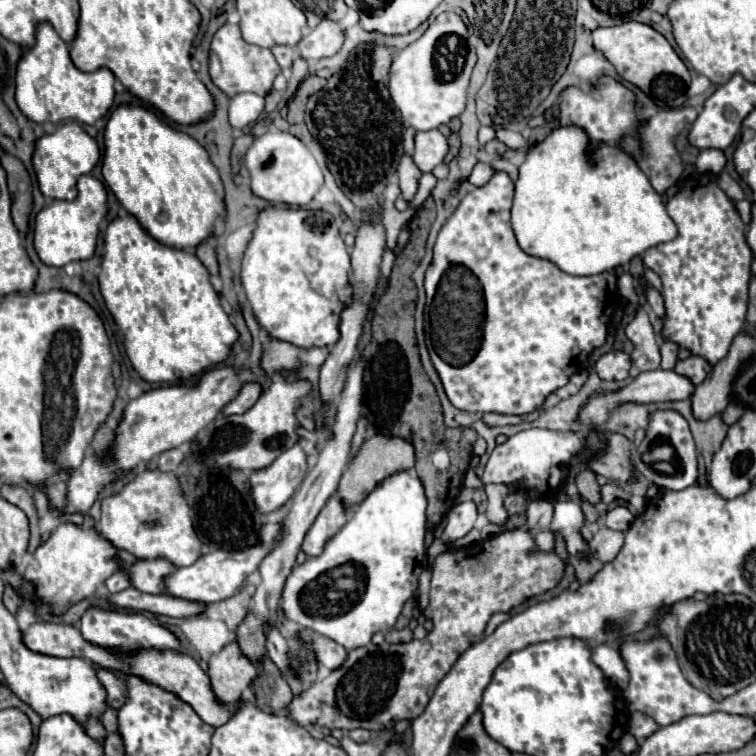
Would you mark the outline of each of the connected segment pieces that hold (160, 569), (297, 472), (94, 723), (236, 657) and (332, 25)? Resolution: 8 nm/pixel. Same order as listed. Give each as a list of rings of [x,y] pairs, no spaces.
[[[138,558],[134,564],[128,564],[124,560],[116,562],[118,570],[128,574],[130,584],[146,594],[164,594],[164,574],[172,574],[172,570],[178,570],[166,558],[154,558],[154,560]]]
[[[296,444],[280,454],[264,470],[252,470],[252,502],[260,514],[270,514],[284,506],[284,502],[294,494],[296,486],[304,480],[308,470],[306,454]]]
[[[88,720],[88,730],[86,730],[86,734],[88,734],[90,738],[96,738],[96,742],[102,744],[102,740],[104,740],[104,736],[106,736],[106,730],[104,730],[104,726],[100,724],[100,720]]]
[[[236,642],[224,646],[218,654],[210,658],[208,664],[212,692],[222,704],[236,702],[256,676],[256,666],[240,652]]]
[[[324,20],[298,42],[298,50],[304,60],[318,60],[334,56],[340,50],[342,42],[344,34],[338,24],[332,20]]]

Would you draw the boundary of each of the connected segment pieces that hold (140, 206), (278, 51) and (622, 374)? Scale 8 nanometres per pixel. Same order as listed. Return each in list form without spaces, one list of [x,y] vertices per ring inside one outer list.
[[[120,104],[108,118],[104,128],[102,176],[118,202],[140,220],[148,234],[172,248],[194,250],[214,230],[216,218],[224,214],[224,188],[208,152],[192,136],[162,122],[144,106]]]
[[[274,46],[272,48],[272,54],[276,56],[276,60],[278,60],[278,64],[282,66],[282,68],[290,68],[292,66],[292,60],[294,60],[294,48],[290,48],[290,46]]]
[[[612,350],[596,362],[596,374],[602,380],[626,380],[628,370],[630,370],[630,356],[620,350]]]

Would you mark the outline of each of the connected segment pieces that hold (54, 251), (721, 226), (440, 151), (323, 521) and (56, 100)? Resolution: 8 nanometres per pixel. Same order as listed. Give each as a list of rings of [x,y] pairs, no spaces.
[[[82,176],[76,188],[78,196],[74,200],[54,200],[34,218],[34,250],[46,266],[66,266],[74,260],[86,260],[92,258],[96,250],[98,226],[106,214],[106,190],[102,182],[92,176]]]
[[[700,176],[692,180],[686,190],[672,196],[666,204],[666,210],[674,222],[678,222],[678,236],[672,242],[652,246],[644,252],[644,264],[660,274],[662,280],[662,298],[664,298],[664,326],[662,338],[678,344],[678,348],[688,350],[692,356],[702,356],[710,366],[724,360],[728,356],[728,348],[736,334],[742,332],[748,310],[748,284],[750,284],[750,264],[752,252],[744,238],[744,222],[734,206],[734,202],[726,196],[726,192],[718,186],[714,176]]]
[[[438,130],[428,132],[416,132],[416,150],[414,150],[414,164],[420,168],[420,172],[432,172],[438,164],[444,162],[444,156],[448,152],[448,142]]]
[[[332,496],[326,502],[326,506],[320,510],[310,530],[306,532],[306,538],[302,542],[302,552],[308,558],[314,558],[316,554],[320,554],[320,550],[324,550],[324,542],[328,542],[328,538],[332,538],[332,534],[336,534],[346,524],[346,520],[348,520],[348,514],[342,502],[338,500],[338,496]]]
[[[40,22],[36,28],[36,42],[28,48],[16,64],[16,104],[34,122],[78,120],[82,124],[94,124],[102,118],[114,102],[114,74],[108,68],[96,72],[78,70],[70,56],[66,42],[56,34],[48,22]]]

